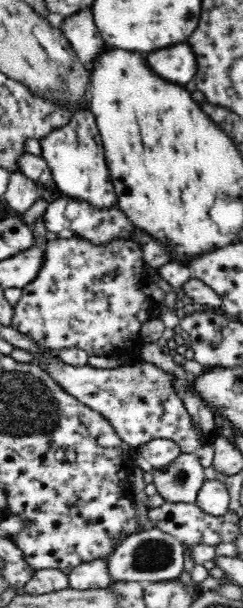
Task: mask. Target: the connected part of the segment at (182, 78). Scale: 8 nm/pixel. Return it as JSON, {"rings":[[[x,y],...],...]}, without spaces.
{"rings":[[[188,43],[150,52],[145,58],[156,74],[181,86],[192,81],[198,71],[196,54]]]}

